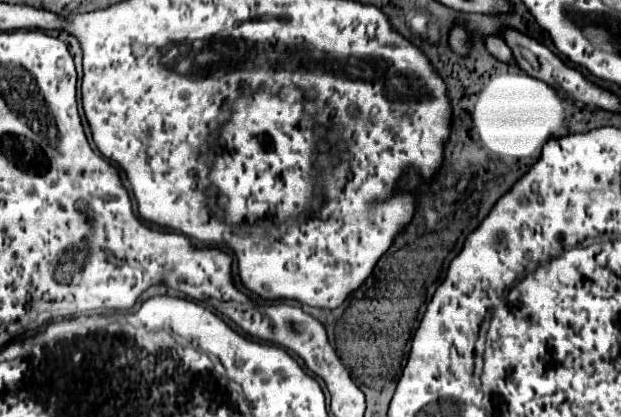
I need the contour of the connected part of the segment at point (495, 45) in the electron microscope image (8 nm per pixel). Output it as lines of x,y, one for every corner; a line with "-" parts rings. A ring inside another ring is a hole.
487,37
487,39
485,39
485,47
489,49
489,53
491,53
495,59
499,59
499,61
503,61
503,63
515,63
513,53
511,53
511,49
507,47
507,43
505,43
503,39
499,39
499,37

